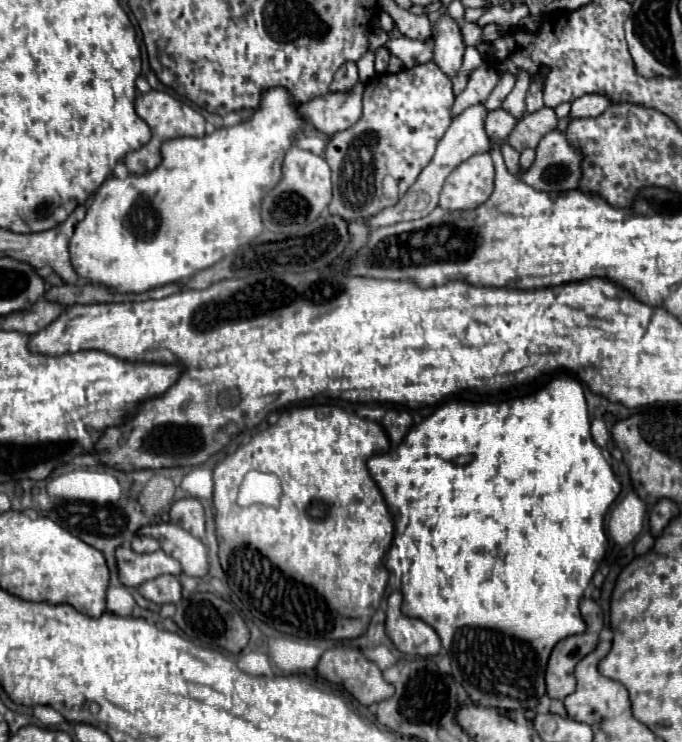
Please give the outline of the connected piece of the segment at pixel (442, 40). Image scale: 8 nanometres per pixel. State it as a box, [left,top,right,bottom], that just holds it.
[432,16,464,78]

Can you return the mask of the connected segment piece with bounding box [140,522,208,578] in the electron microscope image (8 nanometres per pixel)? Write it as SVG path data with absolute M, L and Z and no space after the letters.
M160 522L144 526L140 534L156 538L164 552L180 562L186 576L202 578L208 574L208 548L184 528L172 522Z

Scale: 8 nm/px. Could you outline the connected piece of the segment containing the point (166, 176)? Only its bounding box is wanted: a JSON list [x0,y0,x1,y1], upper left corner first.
[70,86,306,292]

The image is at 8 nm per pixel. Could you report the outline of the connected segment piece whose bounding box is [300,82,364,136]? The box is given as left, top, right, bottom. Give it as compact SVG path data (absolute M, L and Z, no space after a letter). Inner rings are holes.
M356 82L352 90L328 92L300 106L300 114L312 122L320 132L332 136L350 128L362 116L364 84Z

